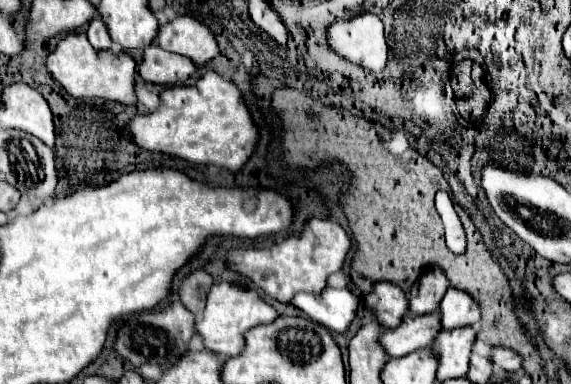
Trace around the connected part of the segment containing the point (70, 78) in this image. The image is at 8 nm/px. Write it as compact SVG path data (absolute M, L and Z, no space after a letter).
M68 34L64 40L58 42L56 50L48 56L46 62L50 74L64 86L64 90L74 98L106 98L116 100L126 106L136 104L136 62L134 58L120 50L94 50L88 42L86 34Z

